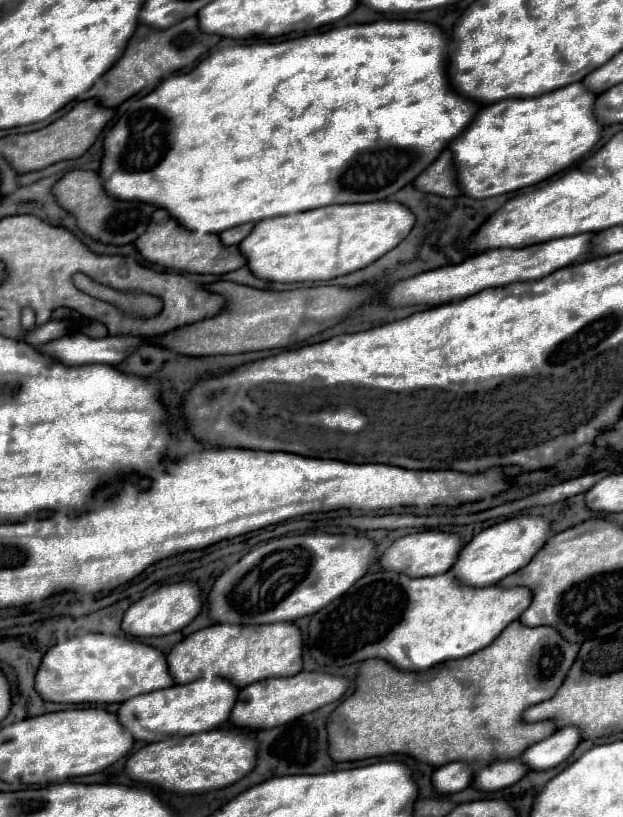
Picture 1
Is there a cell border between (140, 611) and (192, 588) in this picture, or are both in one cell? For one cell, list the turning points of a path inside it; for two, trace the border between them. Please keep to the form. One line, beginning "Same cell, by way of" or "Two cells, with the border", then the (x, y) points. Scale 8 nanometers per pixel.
Same cell, by way of (144, 603)

